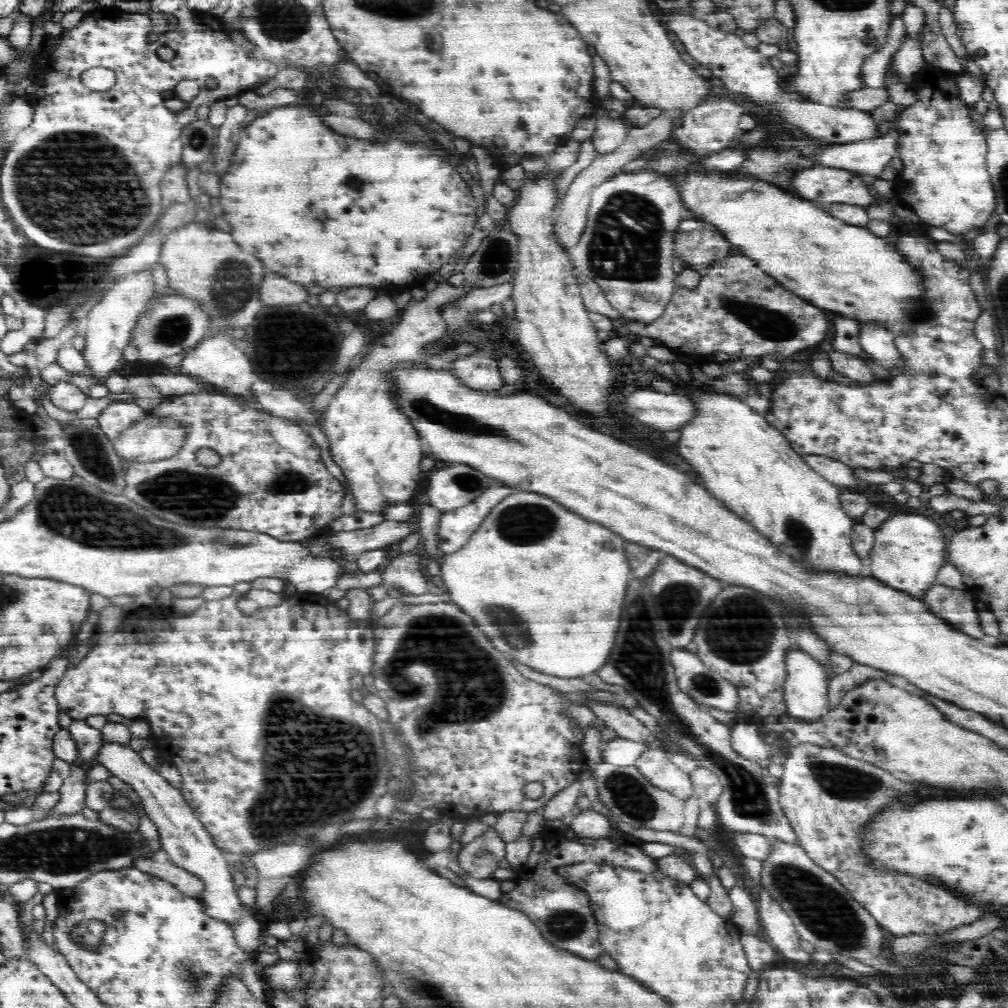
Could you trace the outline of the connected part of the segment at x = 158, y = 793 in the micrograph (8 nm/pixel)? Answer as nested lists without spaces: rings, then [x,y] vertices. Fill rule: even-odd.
[[[102,738],[96,754],[93,755],[93,760],[114,772],[114,775],[132,787],[140,796],[146,816],[157,827],[165,857],[204,880],[206,892],[200,898],[206,901],[206,911],[232,922],[244,909],[228,869],[228,856],[214,846],[206,829],[191,813],[181,790],[168,784],[166,779],[144,762],[140,755],[136,750],[132,750],[130,745]]]

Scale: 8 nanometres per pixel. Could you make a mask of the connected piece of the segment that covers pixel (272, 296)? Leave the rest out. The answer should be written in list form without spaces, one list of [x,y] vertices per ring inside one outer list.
[[[270,272],[260,288],[260,298],[266,304],[296,304],[308,300],[308,286],[290,278],[282,278],[278,272]]]

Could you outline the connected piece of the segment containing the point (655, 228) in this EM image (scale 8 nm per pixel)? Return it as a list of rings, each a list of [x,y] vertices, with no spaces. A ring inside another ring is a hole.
[[[643,168],[642,170],[626,170],[626,172],[620,172],[616,175],[608,177],[604,182],[598,184],[594,187],[590,198],[590,204],[588,204],[587,217],[584,234],[578,246],[574,246],[572,250],[568,252],[569,262],[576,262],[578,265],[578,272],[584,274],[586,277],[590,276],[590,279],[598,283],[601,289],[605,291],[605,297],[610,303],[610,306],[614,310],[618,310],[618,314],[626,320],[630,320],[630,323],[639,322],[640,324],[650,324],[654,320],[658,320],[665,311],[666,305],[670,304],[670,300],[673,296],[673,292],[676,289],[675,278],[677,277],[673,272],[672,258],[673,258],[673,248],[671,244],[673,243],[673,236],[671,234],[674,232],[675,226],[678,224],[680,219],[685,219],[686,217],[692,217],[694,211],[692,211],[685,204],[685,198],[683,198],[682,181],[680,177],[683,176],[683,172],[678,172],[678,174],[665,174],[661,170],[648,170]]]

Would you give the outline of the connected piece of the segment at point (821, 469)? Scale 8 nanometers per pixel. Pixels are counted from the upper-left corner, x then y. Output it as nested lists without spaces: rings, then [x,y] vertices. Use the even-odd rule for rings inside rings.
[[[802,453],[799,454],[799,457],[804,461],[804,464],[810,466],[810,468],[822,476],[822,478],[840,487],[860,490],[860,488],[864,486],[860,485],[854,479],[852,469],[843,462],[822,456],[822,454],[814,453]]]

